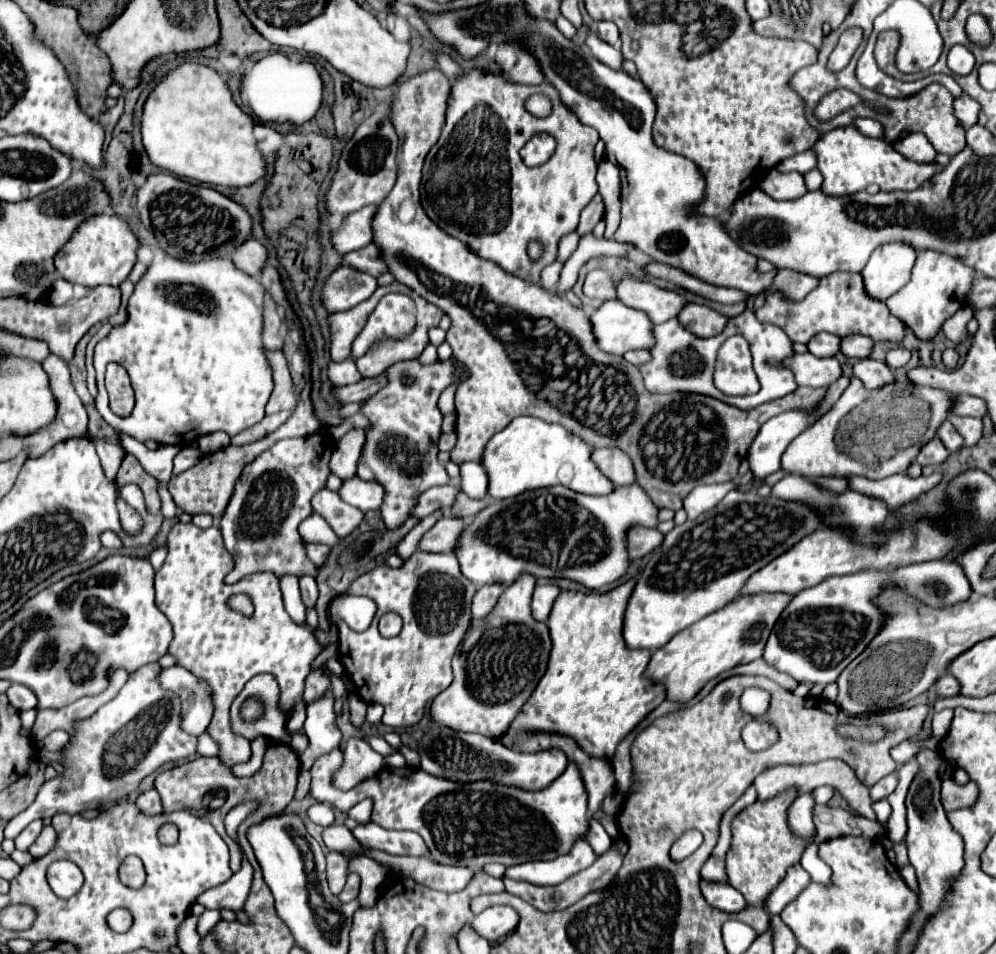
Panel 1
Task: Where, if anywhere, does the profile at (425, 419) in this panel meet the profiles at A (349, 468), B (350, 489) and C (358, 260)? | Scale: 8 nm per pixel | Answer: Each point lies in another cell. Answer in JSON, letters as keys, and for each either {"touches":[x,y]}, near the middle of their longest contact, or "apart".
{"A":{"touches":[360,452]},"B":{"touches":[377,483]},"C":"apart"}

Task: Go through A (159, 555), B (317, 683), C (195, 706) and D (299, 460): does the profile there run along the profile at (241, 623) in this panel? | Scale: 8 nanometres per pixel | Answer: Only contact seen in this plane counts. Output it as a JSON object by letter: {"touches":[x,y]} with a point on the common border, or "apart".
{"A":{"touches":[165,559]},"B":{"touches":[304,684]},"C":{"touches":[206,686]},"D":{"touches":[233,562]}}

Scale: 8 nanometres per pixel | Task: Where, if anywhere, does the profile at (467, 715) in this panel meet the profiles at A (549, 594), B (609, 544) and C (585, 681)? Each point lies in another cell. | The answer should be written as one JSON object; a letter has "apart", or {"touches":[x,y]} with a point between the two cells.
{"A":{"touches":[530,607]},"B":{"touches":[519,576]},"C":{"touches":[537,682]}}

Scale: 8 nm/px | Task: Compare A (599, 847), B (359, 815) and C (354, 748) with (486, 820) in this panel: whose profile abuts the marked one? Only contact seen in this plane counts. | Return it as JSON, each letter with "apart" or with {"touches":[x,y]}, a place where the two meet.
{"A":{"touches":[588,827]},"B":{"touches":[360,801]},"C":{"touches":[356,783]}}

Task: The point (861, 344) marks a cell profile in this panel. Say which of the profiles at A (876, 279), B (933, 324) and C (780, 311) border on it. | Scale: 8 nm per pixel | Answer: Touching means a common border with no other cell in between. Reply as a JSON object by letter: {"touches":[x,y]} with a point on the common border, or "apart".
{"A":"apart","B":"apart","C":{"touches":[861,335]}}

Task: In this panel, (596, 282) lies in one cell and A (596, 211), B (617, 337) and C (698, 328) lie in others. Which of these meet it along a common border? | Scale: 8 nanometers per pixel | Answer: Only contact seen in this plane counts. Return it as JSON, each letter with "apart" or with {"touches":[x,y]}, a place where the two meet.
{"A":"apart","B":{"touches":[608,299]},"C":"apart"}

